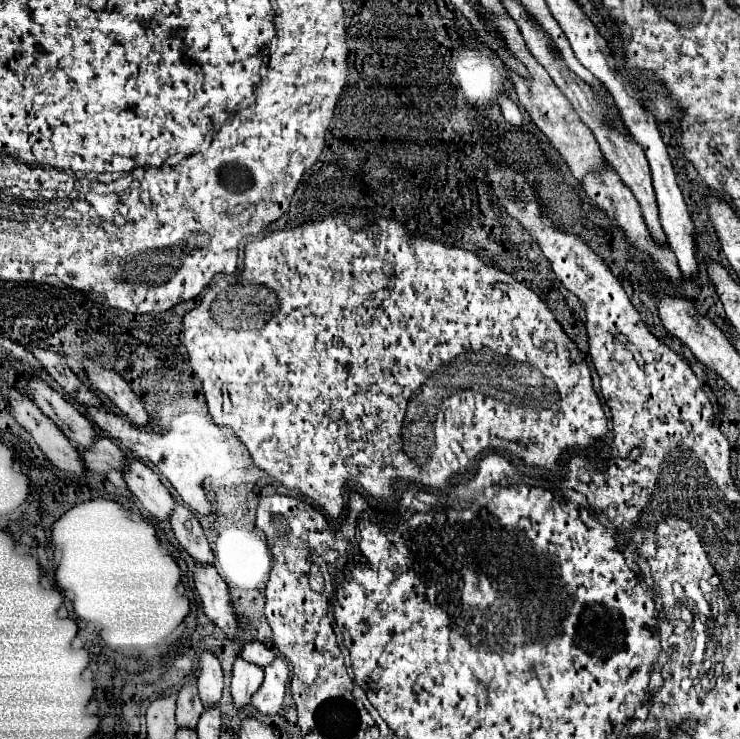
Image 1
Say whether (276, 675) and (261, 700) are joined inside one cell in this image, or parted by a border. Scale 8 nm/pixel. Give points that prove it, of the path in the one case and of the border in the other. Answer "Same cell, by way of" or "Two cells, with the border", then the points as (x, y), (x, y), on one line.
Same cell, by way of (269, 687)

